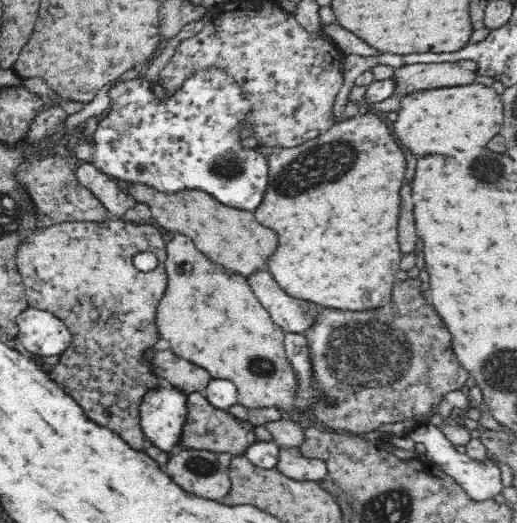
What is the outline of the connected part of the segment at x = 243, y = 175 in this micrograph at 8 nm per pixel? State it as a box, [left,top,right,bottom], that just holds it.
[71,68,269,211]

